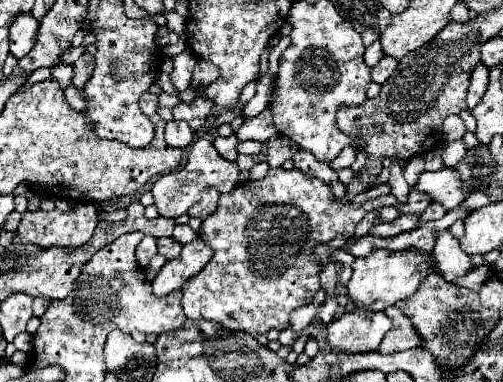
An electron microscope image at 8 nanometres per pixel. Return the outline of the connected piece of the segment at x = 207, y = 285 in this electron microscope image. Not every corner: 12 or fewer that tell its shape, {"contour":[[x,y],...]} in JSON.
{"contour":[[295,168],[221,194],[185,316],[253,338],[321,288],[365,214]]}

